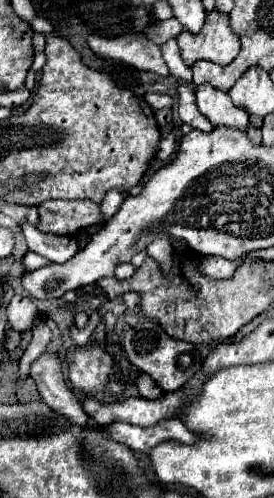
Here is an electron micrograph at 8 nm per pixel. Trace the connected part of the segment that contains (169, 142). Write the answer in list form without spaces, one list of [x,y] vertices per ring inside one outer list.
[[[172,130],[168,136],[164,136],[164,138],[158,142],[158,152],[156,152],[156,156],[158,156],[160,160],[168,160],[168,158],[174,154],[174,150],[176,150],[176,132]]]

